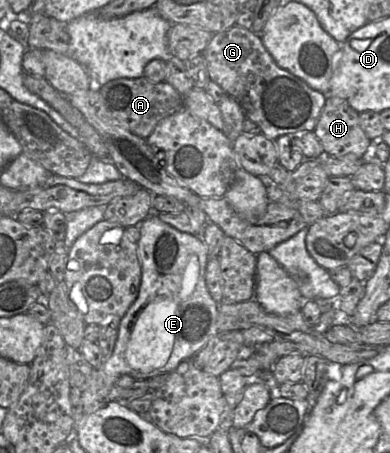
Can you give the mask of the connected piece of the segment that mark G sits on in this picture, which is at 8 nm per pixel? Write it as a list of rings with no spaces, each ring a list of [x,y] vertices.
[[[234,25],[225,31],[215,33],[202,55],[206,60],[210,79],[241,105],[246,118],[255,122],[267,138],[275,141],[282,135],[314,130],[326,104],[326,95],[312,89],[286,69],[280,68],[263,45],[260,34]]]

